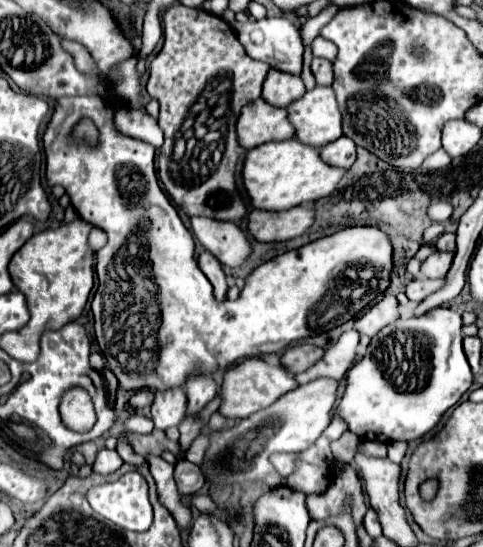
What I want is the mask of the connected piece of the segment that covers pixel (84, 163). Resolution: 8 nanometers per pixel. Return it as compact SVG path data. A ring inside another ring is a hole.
M58 98L54 114L46 124L42 142L46 152L48 186L64 186L78 216L108 234L108 246L96 254L96 274L100 286L92 300L92 312L96 320L96 342L124 390L166 390L172 386L182 386L192 372L210 374L218 366L228 366L238 358L282 352L296 340L328 332L334 326L342 326L344 322L356 318L368 304L378 300L380 282L382 294L390 286L390 236L380 226L348 226L332 236L318 238L298 250L284 252L260 264L246 278L246 286L236 302L216 302L212 284L196 266L192 234L182 224L176 208L170 204L168 196L158 184L154 146L118 134L118 130L114 130L114 110L104 98ZM88 116L100 132L98 144L94 146L72 136L74 126ZM360 272L366 272L366 286L362 286L358 280L362 278Z

